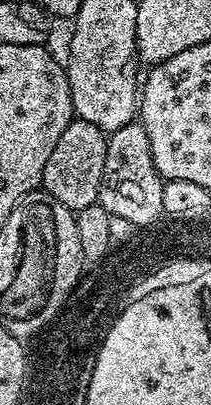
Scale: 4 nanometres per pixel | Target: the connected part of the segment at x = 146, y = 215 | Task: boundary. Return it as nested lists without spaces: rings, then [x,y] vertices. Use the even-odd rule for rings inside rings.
[[[140,121],[128,122],[123,128],[112,131],[107,138],[107,160],[103,160],[103,180],[99,184],[97,202],[111,217],[122,217],[132,224],[149,228],[157,217],[165,214],[163,208],[163,188],[165,182],[155,168],[155,160],[151,160],[151,140],[147,140],[147,132]]]

